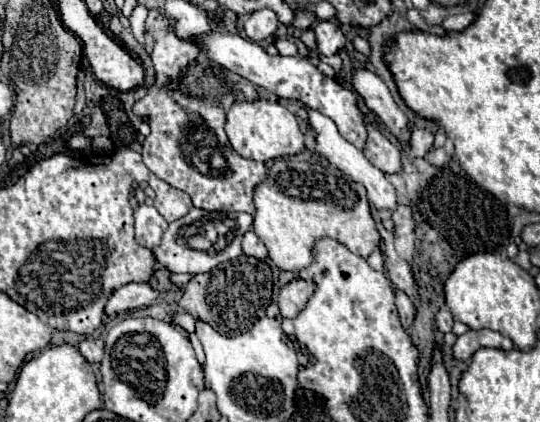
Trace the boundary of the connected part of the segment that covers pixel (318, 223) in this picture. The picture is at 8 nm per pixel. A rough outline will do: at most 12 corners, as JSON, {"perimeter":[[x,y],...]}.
{"perimeter":[[311,149],[267,161],[253,231],[281,271],[323,237],[363,259],[363,185]]}

